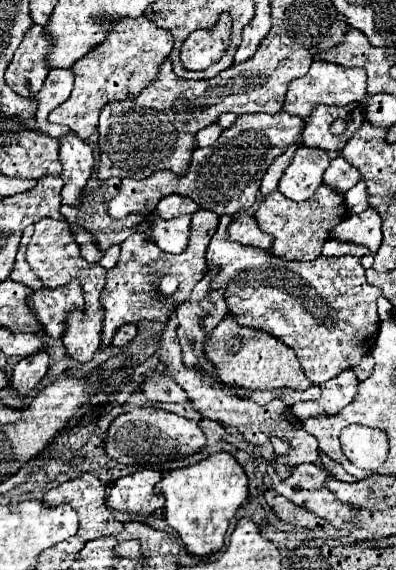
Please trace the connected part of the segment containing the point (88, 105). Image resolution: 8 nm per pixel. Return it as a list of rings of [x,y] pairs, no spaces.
[[[146,16],[114,20],[106,40],[70,66],[74,74],[74,90],[66,102],[50,112],[48,120],[52,124],[66,124],[82,140],[88,140],[98,126],[102,108],[110,102],[138,96],[144,88],[148,88],[148,84],[152,84],[158,76],[160,64],[170,56],[172,46],[174,36],[150,22]]]

